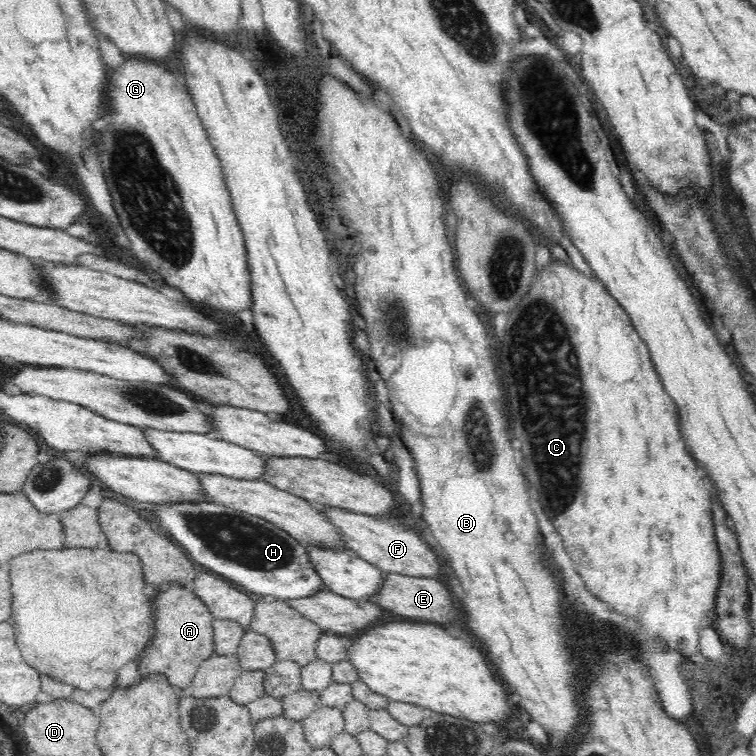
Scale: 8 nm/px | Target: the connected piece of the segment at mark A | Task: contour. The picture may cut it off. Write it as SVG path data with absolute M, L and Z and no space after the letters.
M172 581L165 585L166 592L154 597L156 608L156 634L150 646L138 660L140 674L162 673L168 682L179 692L190 686L196 671L209 656L215 652L213 622L216 618L210 609L196 596L191 585Z

